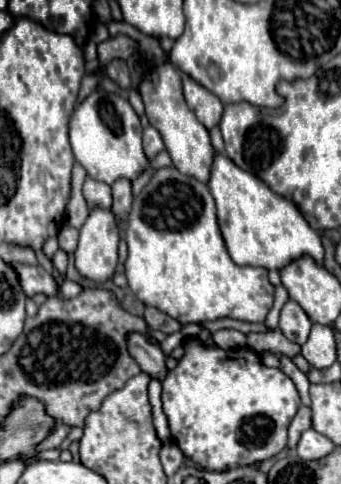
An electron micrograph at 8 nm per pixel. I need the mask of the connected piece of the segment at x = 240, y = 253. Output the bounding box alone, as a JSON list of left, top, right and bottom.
[207,154,323,270]

